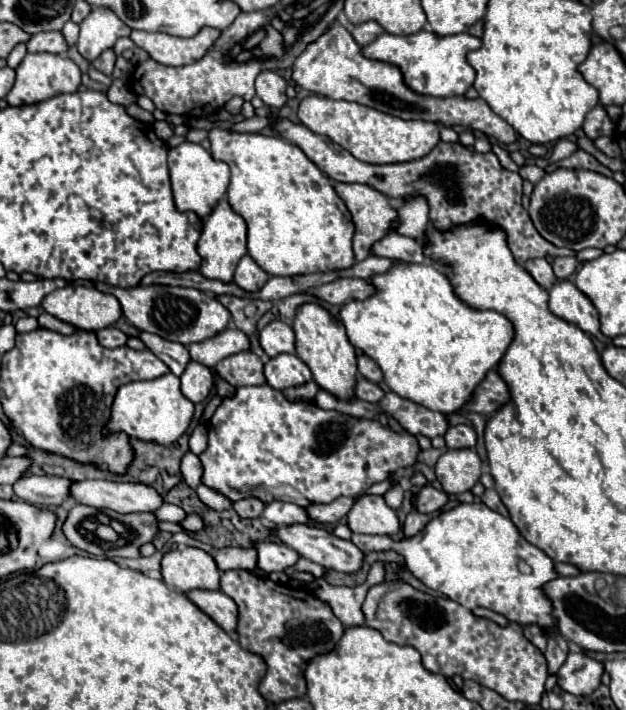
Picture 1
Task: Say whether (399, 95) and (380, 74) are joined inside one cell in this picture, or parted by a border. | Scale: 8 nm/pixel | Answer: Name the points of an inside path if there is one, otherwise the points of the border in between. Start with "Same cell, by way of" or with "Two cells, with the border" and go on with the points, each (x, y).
Same cell, by way of (388, 85)

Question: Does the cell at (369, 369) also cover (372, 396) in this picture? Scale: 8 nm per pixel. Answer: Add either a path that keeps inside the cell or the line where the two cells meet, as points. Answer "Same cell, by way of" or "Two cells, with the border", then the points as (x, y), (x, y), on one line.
Two cells, with the border (359, 375), (362, 375), (364, 378), (366, 378), (366, 380), (369, 380), (370, 382), (375, 382), (376, 384), (382, 385)

